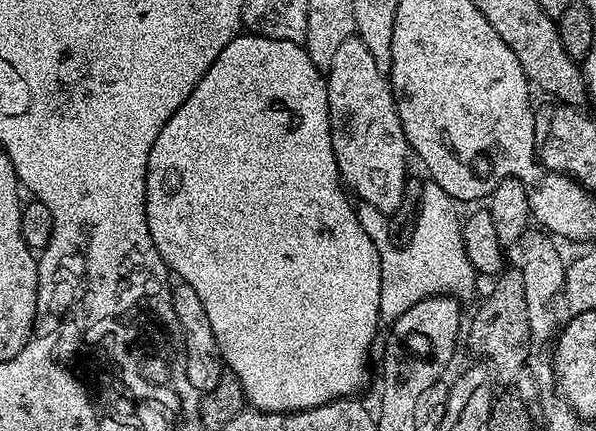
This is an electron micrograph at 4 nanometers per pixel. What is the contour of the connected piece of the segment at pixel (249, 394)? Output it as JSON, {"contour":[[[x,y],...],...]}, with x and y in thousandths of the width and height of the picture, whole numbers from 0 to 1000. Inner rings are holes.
{"contour":[[[426,79],[393,84],[381,107],[374,107],[307,246],[300,246],[273,302],[267,302],[267,320],[260,320],[253,339],[243,394],[243,503],[257,571],[279,624],[334,682],[376,852],[404,889],[413,930],[433,956],[512,956],[559,928],[597,921],[599,907],[619,882],[619,805],[633,780],[633,747],[639,738],[638,589],[633,564],[606,522],[601,487],[586,476],[579,450],[555,348],[552,239],[542,176],[503,100],[461,95]]]}

